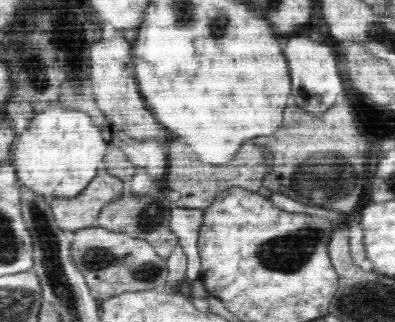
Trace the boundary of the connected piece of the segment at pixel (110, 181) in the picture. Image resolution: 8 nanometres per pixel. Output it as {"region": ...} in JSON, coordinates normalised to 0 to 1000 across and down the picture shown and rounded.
{"region":[[[256,522],[248,543],[228,562],[200,602],[132,624],[142,693],[152,711],[187,720],[200,711],[243,705],[256,649],[273,630],[314,606],[304,553]]]}

